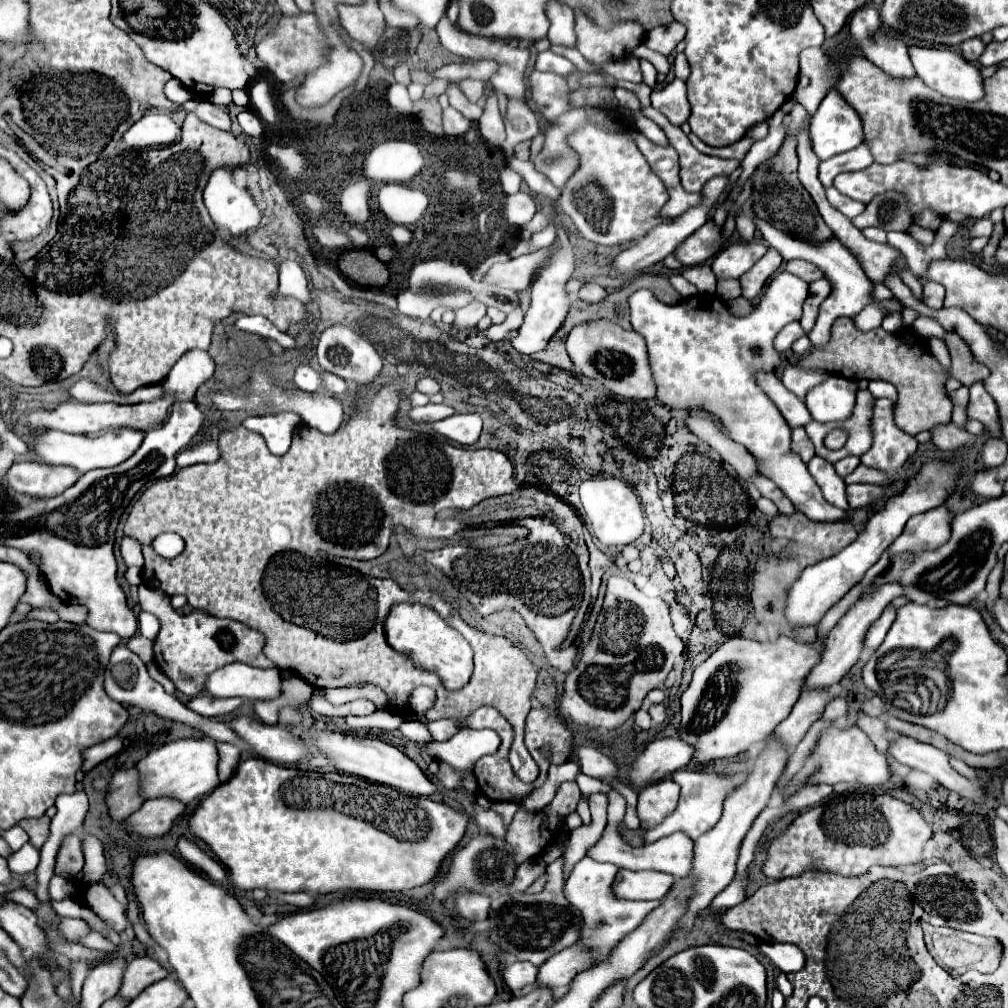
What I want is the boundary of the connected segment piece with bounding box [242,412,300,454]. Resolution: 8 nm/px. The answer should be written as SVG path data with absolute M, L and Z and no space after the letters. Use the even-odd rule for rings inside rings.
M280 412L280 414L272 414L272 416L250 416L246 418L242 424L258 434L264 436L266 444L270 446L272 454L284 454L290 448L290 440L292 440L292 432L298 426L300 418L296 414L288 414L288 412Z

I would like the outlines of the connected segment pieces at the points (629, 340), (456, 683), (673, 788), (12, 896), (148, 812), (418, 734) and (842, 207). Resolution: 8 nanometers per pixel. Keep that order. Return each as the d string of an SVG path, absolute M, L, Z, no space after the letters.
M592 320L572 328L566 340L566 348L576 372L588 378L600 378L616 396L648 400L656 396L656 382L648 364L646 342L640 334L628 332L610 320Z
M400 604L392 608L390 616L386 618L386 638L392 648L398 652L408 654L420 668L436 672L444 686L450 690L458 690L464 682L470 680L472 674L472 648L470 644L450 628L432 608L424 604Z
M660 780L646 786L638 796L638 816L650 828L658 826L670 812L674 812L680 796L680 786L674 780Z
M25 888L17 889L10 893L4 894L4 898L13 901L19 904L24 905L25 907L35 911L38 906L40 906L39 900L36 898L34 892L27 890Z
M152 798L142 804L138 812L128 818L128 826L140 836L162 836L170 830L172 822L184 812L184 804L176 798Z
M404 720L404 722L400 724L400 732L402 732L404 736L408 736L410 740L422 744L422 746L426 746L428 742L432 742L432 736L430 736L426 724L422 724L420 720Z
M834 186L826 188L826 198L828 198L828 202L830 202L836 210L840 210L840 212L842 212L844 216L848 216L848 218L854 218L854 216L858 216L858 214L864 212L864 204L860 204L860 202L852 200L852 198L848 198L848 196L844 196L844 194L840 194Z

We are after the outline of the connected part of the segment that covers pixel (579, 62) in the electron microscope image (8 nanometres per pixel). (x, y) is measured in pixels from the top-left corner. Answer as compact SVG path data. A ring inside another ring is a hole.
M552 45L550 48L556 54L565 56L575 65L575 67L583 72L593 72L592 66L583 58L583 56L575 49L561 45Z

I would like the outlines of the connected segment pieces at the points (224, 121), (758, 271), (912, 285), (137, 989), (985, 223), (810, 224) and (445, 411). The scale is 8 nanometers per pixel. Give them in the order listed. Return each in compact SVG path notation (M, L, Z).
M186 100L184 108L186 108L186 112L196 112L196 116L200 116L200 120L204 120L210 126L216 126L220 130L230 130L230 126L232 126L228 112L224 108L212 104L212 102L206 102L206 100Z
M770 248L768 254L764 258L760 258L742 278L740 278L740 284L742 284L742 294L744 298L748 300L754 300L766 286L768 278L780 268L782 264L782 256Z
M906 268L906 272L902 272L902 274L900 274L900 278L906 282L906 286L912 290L912 294L914 294L914 296L922 296L922 282L920 282L920 280L916 280L916 278L908 272L908 268Z
M142 956L142 958L134 958L128 968L126 968L126 976L124 976L124 982L122 982L122 988L120 988L120 996L122 998L136 998L144 988L148 988L150 984L166 978L170 972L160 964L156 962L154 958L150 956Z
M982 218L982 220L978 220L978 222L974 222L972 226L970 226L970 230L966 232L966 236L968 238L976 238L976 236L992 236L992 232L994 232L994 224L992 224L992 220L990 218Z
M786 138L782 148L778 150L778 154L768 160L768 164L762 164L756 172L754 172L754 210L756 216L764 222L768 222L770 226L774 226L776 230L796 238L796 240L806 240L812 244L820 244L824 240L830 240L832 230L826 226L826 222L822 220L814 200L810 198L810 194L802 188L800 180L798 180L798 156L796 156L796 138Z
M426 404L426 406L420 406L420 408L412 408L408 416L414 422L436 422L436 420L448 418L452 414L454 414L454 408L448 406L448 404Z

